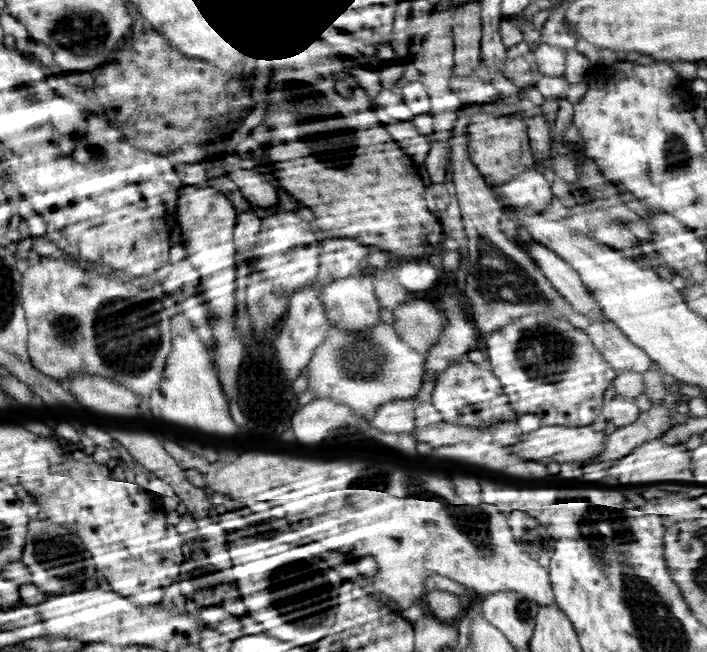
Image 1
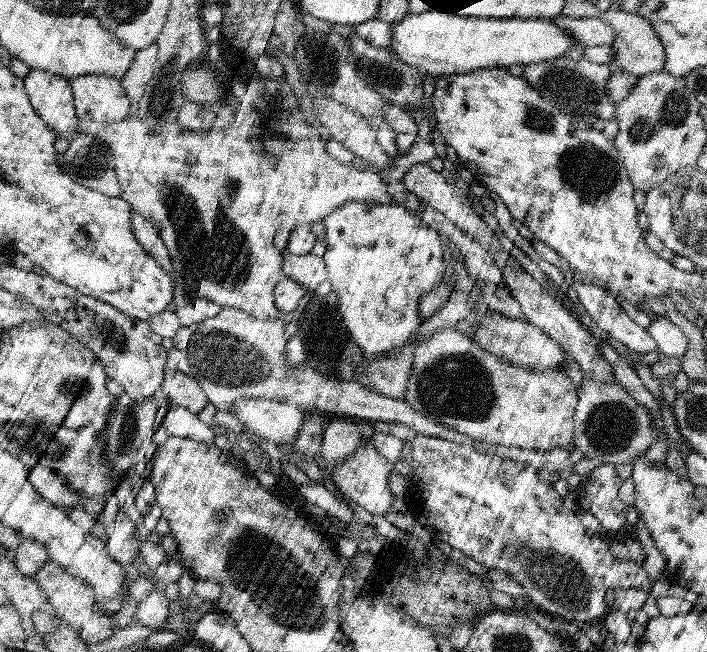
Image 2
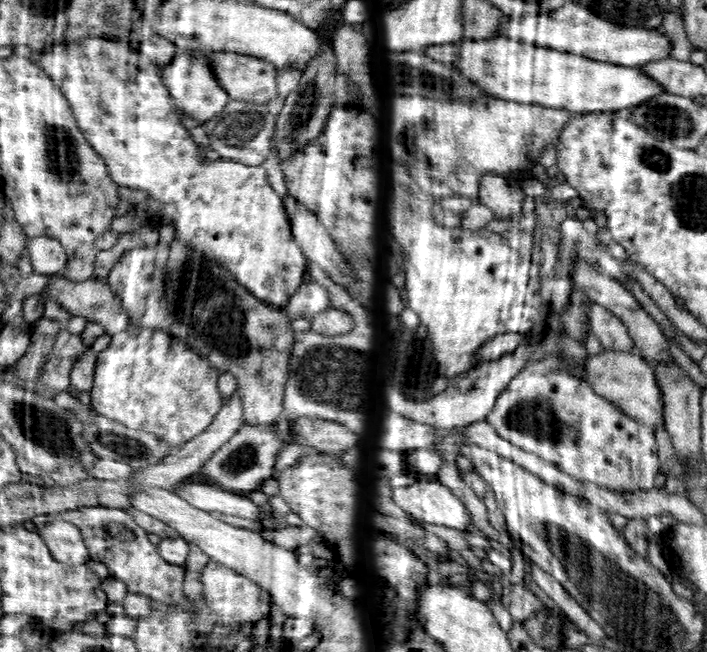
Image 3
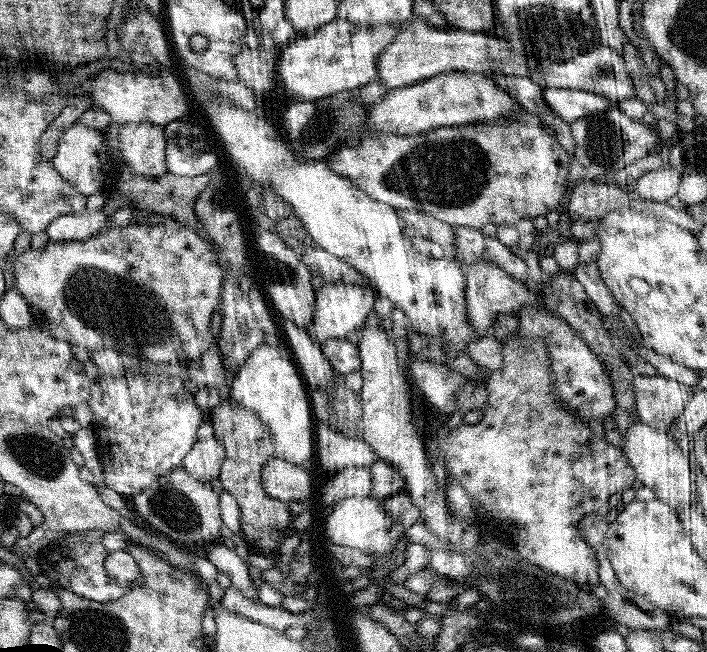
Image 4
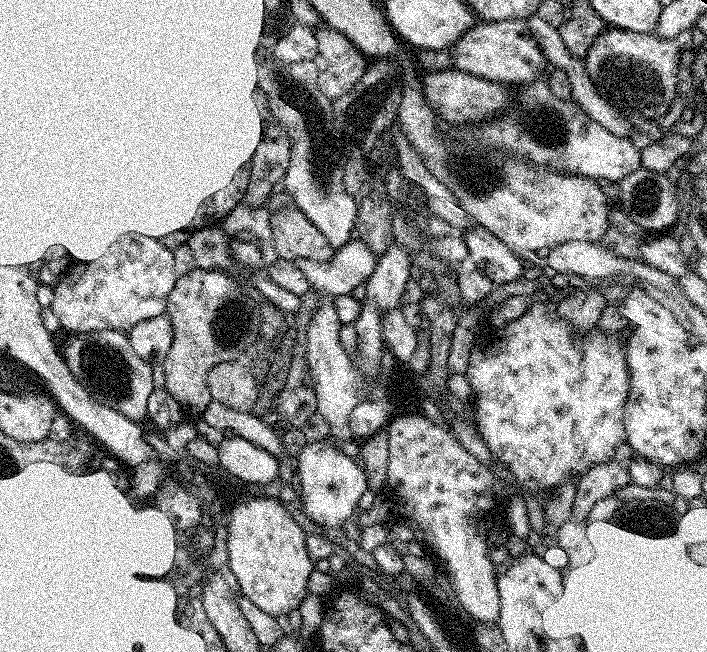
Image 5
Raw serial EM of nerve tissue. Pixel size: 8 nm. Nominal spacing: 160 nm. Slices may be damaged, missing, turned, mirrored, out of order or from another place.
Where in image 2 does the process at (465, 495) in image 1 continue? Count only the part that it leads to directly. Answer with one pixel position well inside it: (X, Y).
(146, 233)

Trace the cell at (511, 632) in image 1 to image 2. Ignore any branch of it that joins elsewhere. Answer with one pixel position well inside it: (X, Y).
(101, 100)

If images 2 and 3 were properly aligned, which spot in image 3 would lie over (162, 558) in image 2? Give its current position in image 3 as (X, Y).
(310, 571)

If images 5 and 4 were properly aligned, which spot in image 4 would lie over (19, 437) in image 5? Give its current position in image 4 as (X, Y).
(117, 596)

